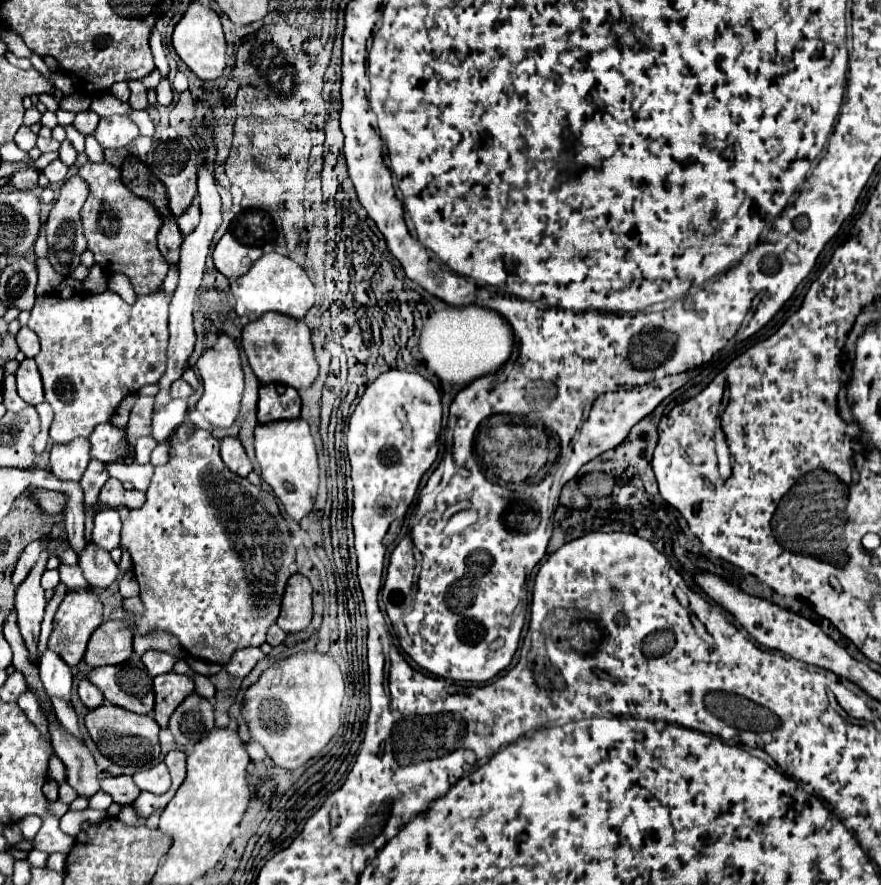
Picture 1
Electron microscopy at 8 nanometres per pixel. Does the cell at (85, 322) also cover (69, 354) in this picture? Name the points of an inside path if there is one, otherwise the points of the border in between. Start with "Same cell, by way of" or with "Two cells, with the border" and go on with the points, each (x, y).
Same cell, by way of (83, 339)

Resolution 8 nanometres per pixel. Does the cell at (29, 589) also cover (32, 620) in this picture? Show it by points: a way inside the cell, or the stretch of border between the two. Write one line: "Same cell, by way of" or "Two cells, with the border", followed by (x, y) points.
Same cell, by way of (29, 605)

